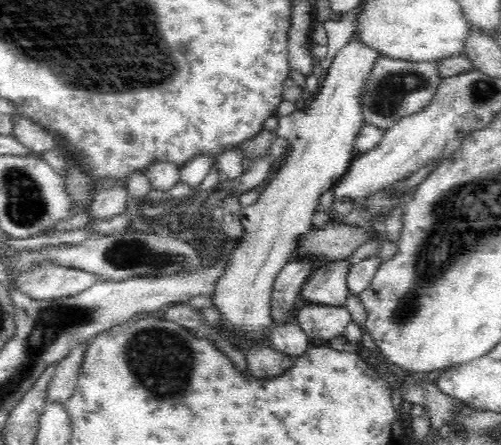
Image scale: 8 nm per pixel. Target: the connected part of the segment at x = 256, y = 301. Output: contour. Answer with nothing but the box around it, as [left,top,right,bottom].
[212,33,383,350]

